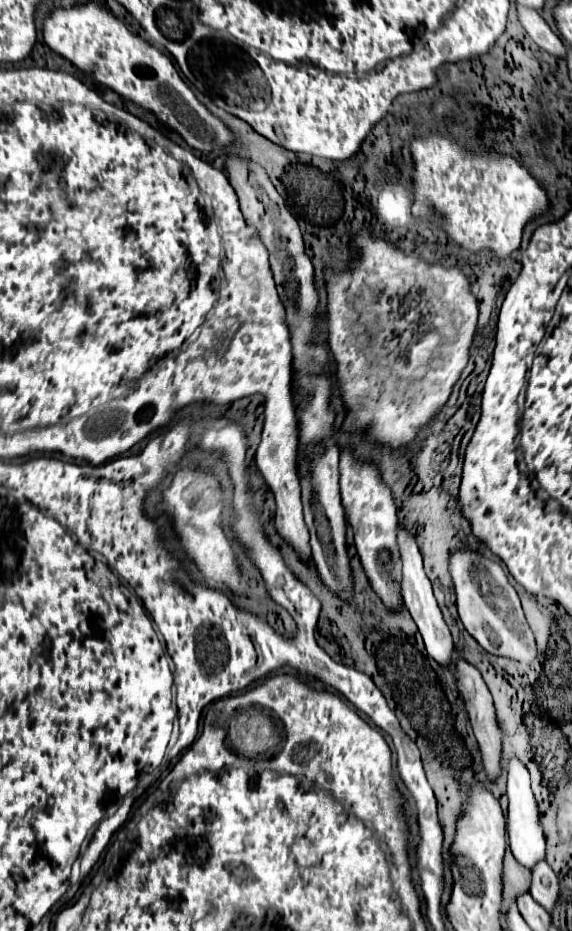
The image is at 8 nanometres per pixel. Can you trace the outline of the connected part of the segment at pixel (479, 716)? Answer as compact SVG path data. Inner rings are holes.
M459 660L457 662L457 686L459 686L459 692L461 696L465 698L465 704L467 704L467 712L469 712L469 718L471 718L471 726L473 726L473 732L475 732L475 738L479 742L479 750L481 750L481 758L483 758L483 766L485 766L485 772L487 772L487 778L489 782L497 782L499 774L501 774L501 748L503 748L503 734L501 734L501 728L497 724L497 718L495 718L495 706L493 706L493 698L491 698L491 692L487 688L487 684L483 682L479 670L471 664L467 664L465 660Z

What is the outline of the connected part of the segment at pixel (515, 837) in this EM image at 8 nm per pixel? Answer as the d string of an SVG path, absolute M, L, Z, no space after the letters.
M511 758L507 764L507 796L509 796L509 816L507 816L507 836L509 846L517 862L525 868L533 868L537 862L545 860L545 834L539 822L539 808L529 784L529 772L521 760Z

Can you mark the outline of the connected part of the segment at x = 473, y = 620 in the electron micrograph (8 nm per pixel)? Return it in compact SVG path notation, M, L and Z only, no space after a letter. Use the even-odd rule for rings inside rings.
M455 552L449 570L457 592L457 610L465 630L489 654L531 664L537 658L537 644L521 610L519 596L507 582L503 568L493 560L481 558L477 552Z

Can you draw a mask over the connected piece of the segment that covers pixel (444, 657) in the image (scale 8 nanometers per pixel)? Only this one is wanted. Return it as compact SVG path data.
M399 526L399 546L401 546L401 562L403 562L403 582L401 582L401 588L403 588L403 600L405 600L405 606L409 610L409 614L413 616L413 620L417 622L419 626L419 632L423 636L423 642L425 642L425 648L429 652L429 656L439 662L439 666L447 668L453 660L453 636L443 620L443 614L437 606L437 600L433 596L433 590L431 590L431 582L423 570L423 560L421 560L421 554L419 554L419 548L415 544L415 538L405 532L401 526Z

